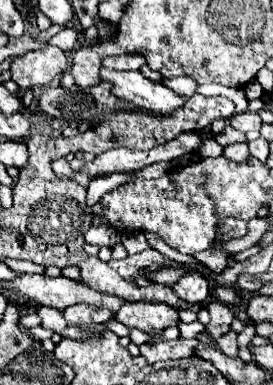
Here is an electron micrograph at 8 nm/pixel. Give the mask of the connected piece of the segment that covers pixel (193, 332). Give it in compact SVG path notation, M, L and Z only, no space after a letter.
M195 321L189 324L180 322L178 324L178 328L181 332L181 337L185 339L193 339L199 333L205 330L205 326L201 324L199 321Z

